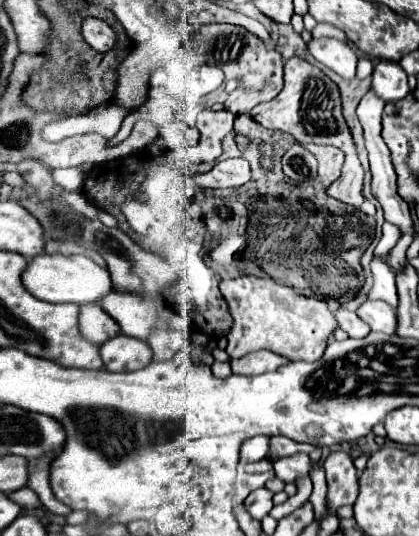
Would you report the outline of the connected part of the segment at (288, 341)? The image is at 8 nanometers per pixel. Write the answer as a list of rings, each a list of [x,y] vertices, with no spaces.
[[[254,275],[226,279],[220,283],[220,291],[234,317],[226,349],[232,359],[268,349],[292,361],[316,361],[324,355],[324,347],[328,347],[338,329],[338,323],[324,301],[306,297],[292,287],[274,283],[272,279],[260,279]]]

